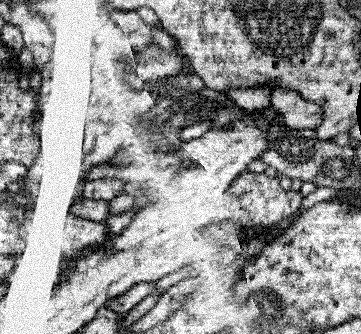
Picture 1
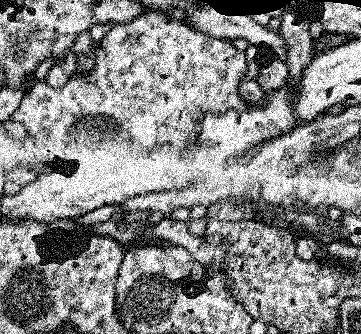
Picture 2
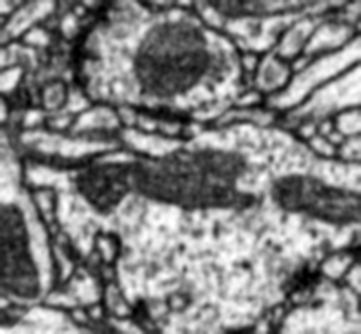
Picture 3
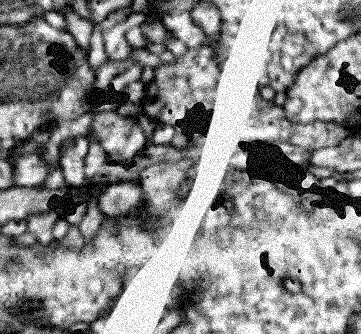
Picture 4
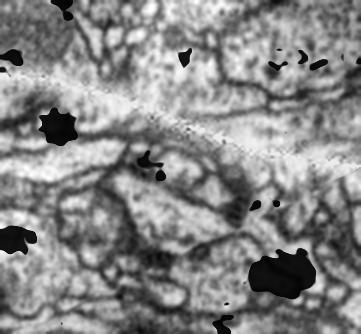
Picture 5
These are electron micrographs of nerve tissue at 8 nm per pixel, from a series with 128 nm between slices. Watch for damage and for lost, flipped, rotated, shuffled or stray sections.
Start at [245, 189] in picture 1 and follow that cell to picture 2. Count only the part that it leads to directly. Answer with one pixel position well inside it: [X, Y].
[151, 80]

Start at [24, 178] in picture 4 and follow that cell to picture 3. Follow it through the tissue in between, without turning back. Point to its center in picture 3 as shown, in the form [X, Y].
[8, 84]

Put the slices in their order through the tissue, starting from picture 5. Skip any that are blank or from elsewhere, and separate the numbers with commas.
5, 4, 3, 2, 1

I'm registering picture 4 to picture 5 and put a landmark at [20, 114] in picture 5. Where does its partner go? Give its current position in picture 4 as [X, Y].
[29, 146]

